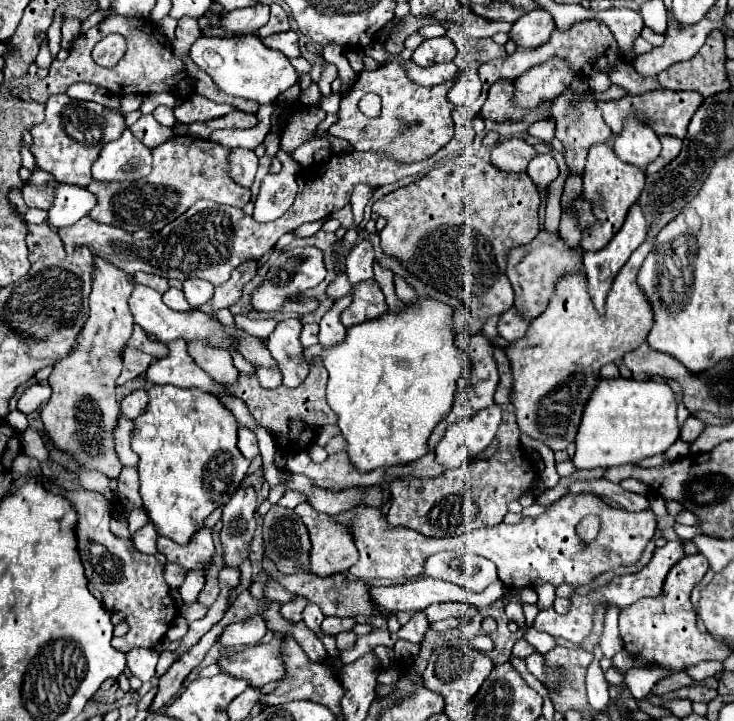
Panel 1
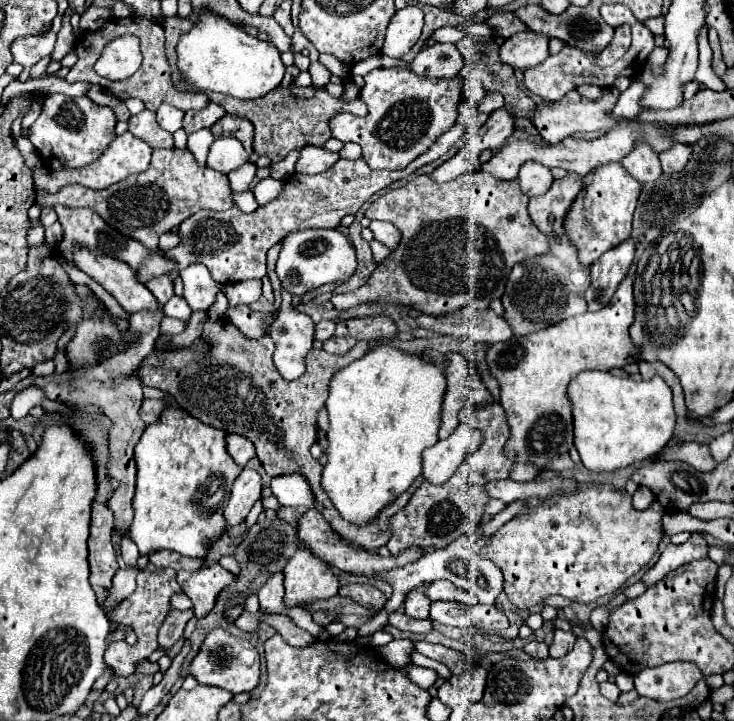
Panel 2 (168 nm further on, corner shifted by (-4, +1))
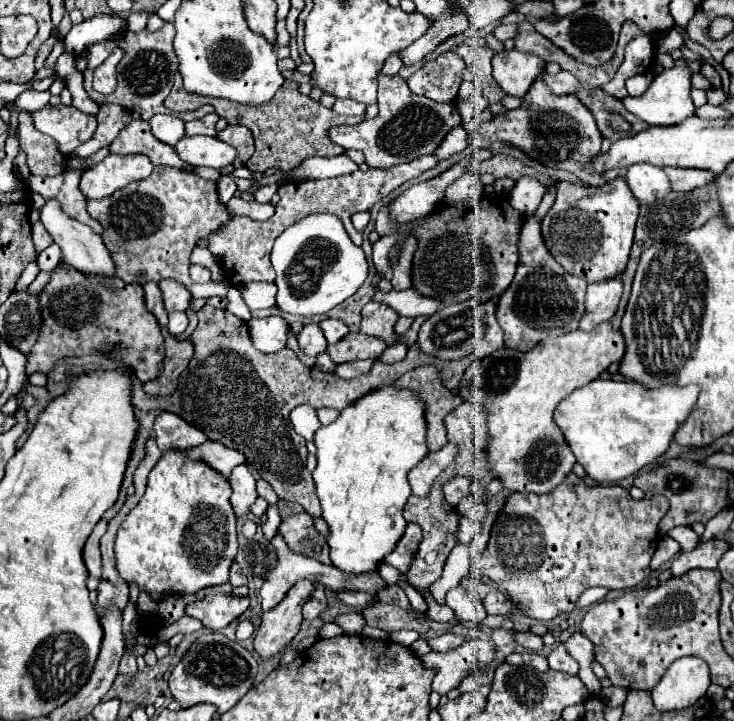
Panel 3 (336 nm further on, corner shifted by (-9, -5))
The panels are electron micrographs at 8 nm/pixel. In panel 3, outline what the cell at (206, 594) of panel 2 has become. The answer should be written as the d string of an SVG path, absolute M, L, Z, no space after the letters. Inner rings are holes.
M225 593L225 595L207 595L203 601L189 603L185 607L185 613L197 617L207 629L219 631L233 619L243 615L247 607L249 597L235 597L231 593Z

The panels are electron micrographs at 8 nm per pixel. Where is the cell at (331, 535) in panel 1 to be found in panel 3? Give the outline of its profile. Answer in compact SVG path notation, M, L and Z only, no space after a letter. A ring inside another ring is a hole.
M301 579L291 587L291 591L273 611L263 613L261 627L253 641L253 647L261 657L277 655L297 635L303 621L301 609L309 601L313 591L315 583L309 579Z

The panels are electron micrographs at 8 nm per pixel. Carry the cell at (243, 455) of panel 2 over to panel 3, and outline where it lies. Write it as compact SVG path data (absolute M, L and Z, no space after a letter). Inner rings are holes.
M205 441L203 445L199 447L193 447L189 449L189 455L193 459L205 459L205 463L209 463L213 469L221 471L223 475L231 475L231 471L245 463L245 455L241 451L235 451L235 449L229 449L217 441Z

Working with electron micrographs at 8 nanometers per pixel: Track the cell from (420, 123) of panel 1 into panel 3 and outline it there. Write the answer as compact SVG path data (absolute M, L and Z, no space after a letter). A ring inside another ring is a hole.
M379 71L379 95L377 95L379 113L371 121L363 121L359 125L341 125L329 131L333 143L345 149L359 149L365 155L365 163L369 167L391 169L401 163L409 163L417 157L431 155L445 135L461 125L461 115L455 103L439 103L423 95L411 93L405 79L399 75L385 75Z

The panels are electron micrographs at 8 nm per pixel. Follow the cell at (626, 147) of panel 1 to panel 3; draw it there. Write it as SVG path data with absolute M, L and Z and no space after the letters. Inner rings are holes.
M649 163L631 165L627 169L627 183L639 203L651 203L663 199L671 191L665 171Z

